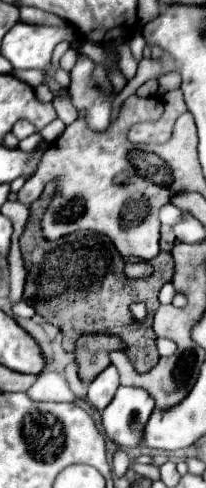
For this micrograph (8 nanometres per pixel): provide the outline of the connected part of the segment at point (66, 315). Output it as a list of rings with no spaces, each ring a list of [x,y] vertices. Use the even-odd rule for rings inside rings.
[[[49,184],[43,196],[33,202],[29,222],[25,232],[21,234],[21,252],[27,270],[27,282],[23,300],[29,302],[45,322],[57,326],[63,332],[63,346],[71,350],[75,340],[81,334],[119,334],[125,342],[125,354],[133,362],[137,372],[149,372],[157,360],[157,346],[155,346],[155,332],[151,328],[153,314],[159,306],[157,294],[165,282],[173,278],[173,256],[169,252],[161,252],[153,262],[153,274],[145,278],[127,278],[125,276],[125,260],[119,256],[111,240],[103,234],[95,232],[73,232],[65,238],[49,242],[41,234],[41,216],[45,206],[53,196],[53,184]],[[143,302],[147,306],[147,318],[143,322],[135,322],[129,304]]]

